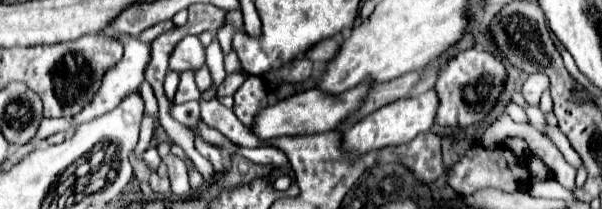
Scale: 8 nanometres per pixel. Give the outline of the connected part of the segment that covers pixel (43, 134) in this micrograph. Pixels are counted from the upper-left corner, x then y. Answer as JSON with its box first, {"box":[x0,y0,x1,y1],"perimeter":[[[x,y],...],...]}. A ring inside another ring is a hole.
{"box":[35,118,63,139],"perimeter":[[[43,118],[40,122],[35,138],[46,139],[60,132],[60,122],[63,118]]]}

